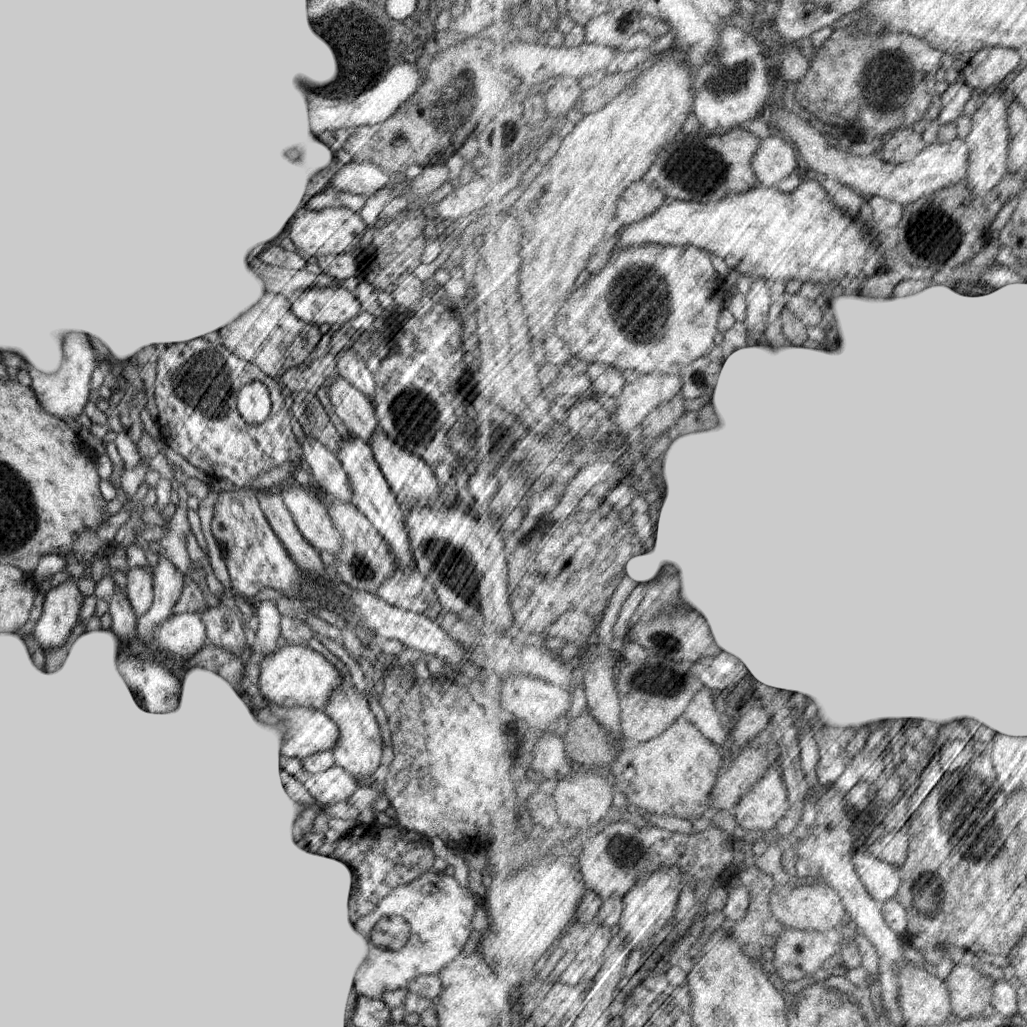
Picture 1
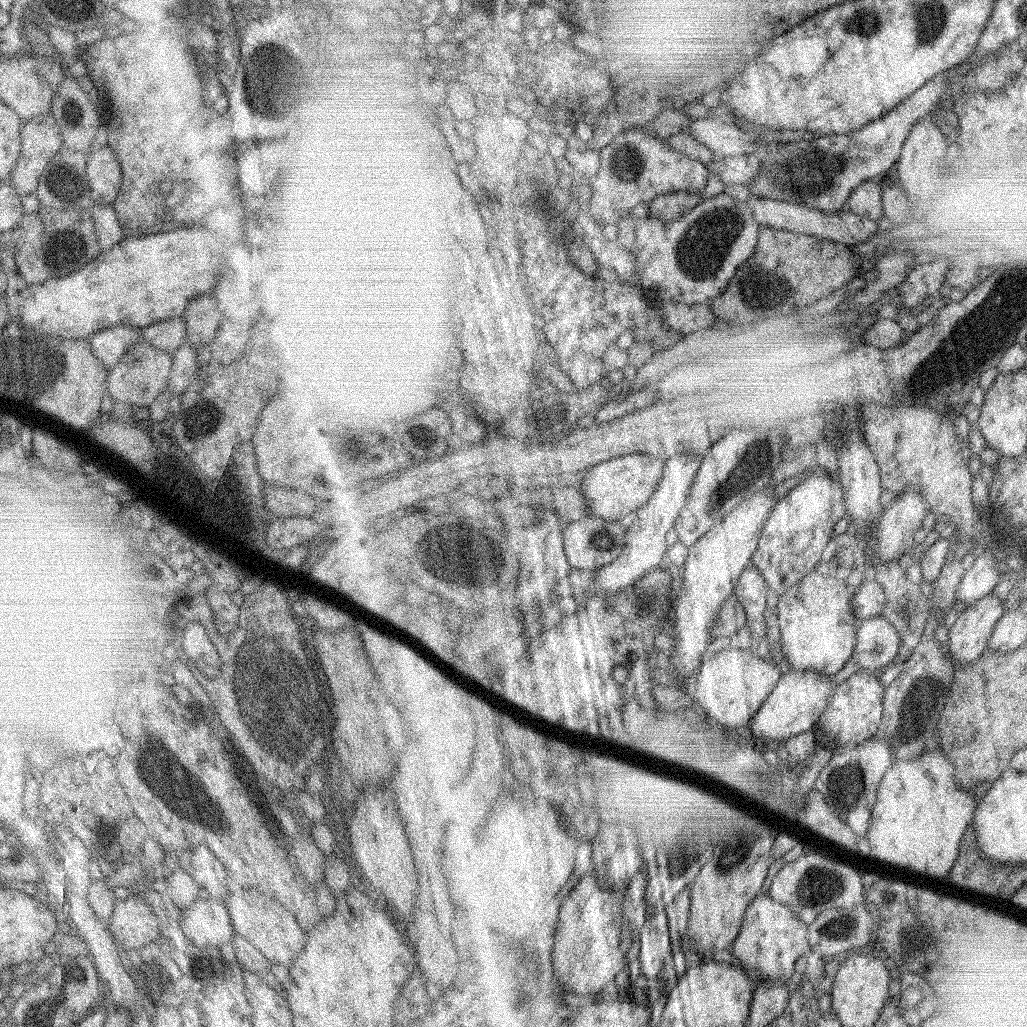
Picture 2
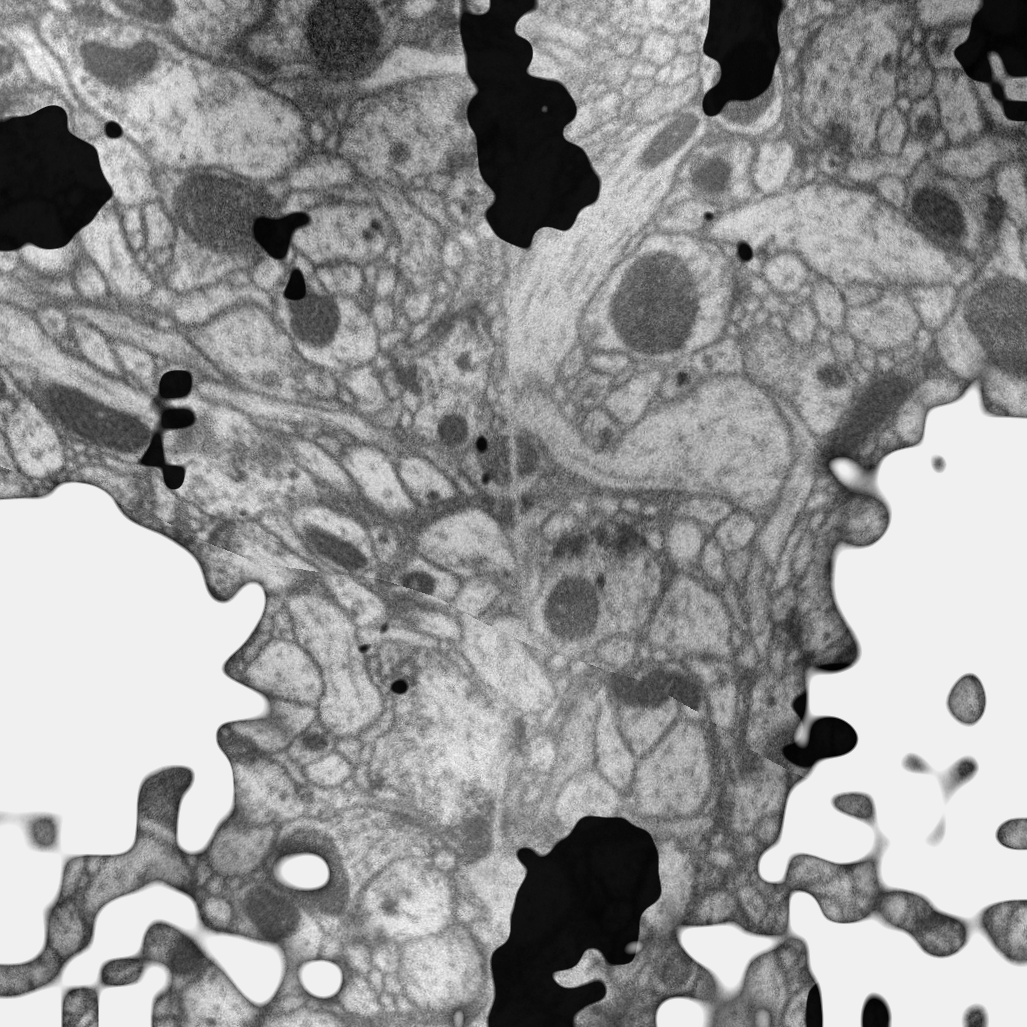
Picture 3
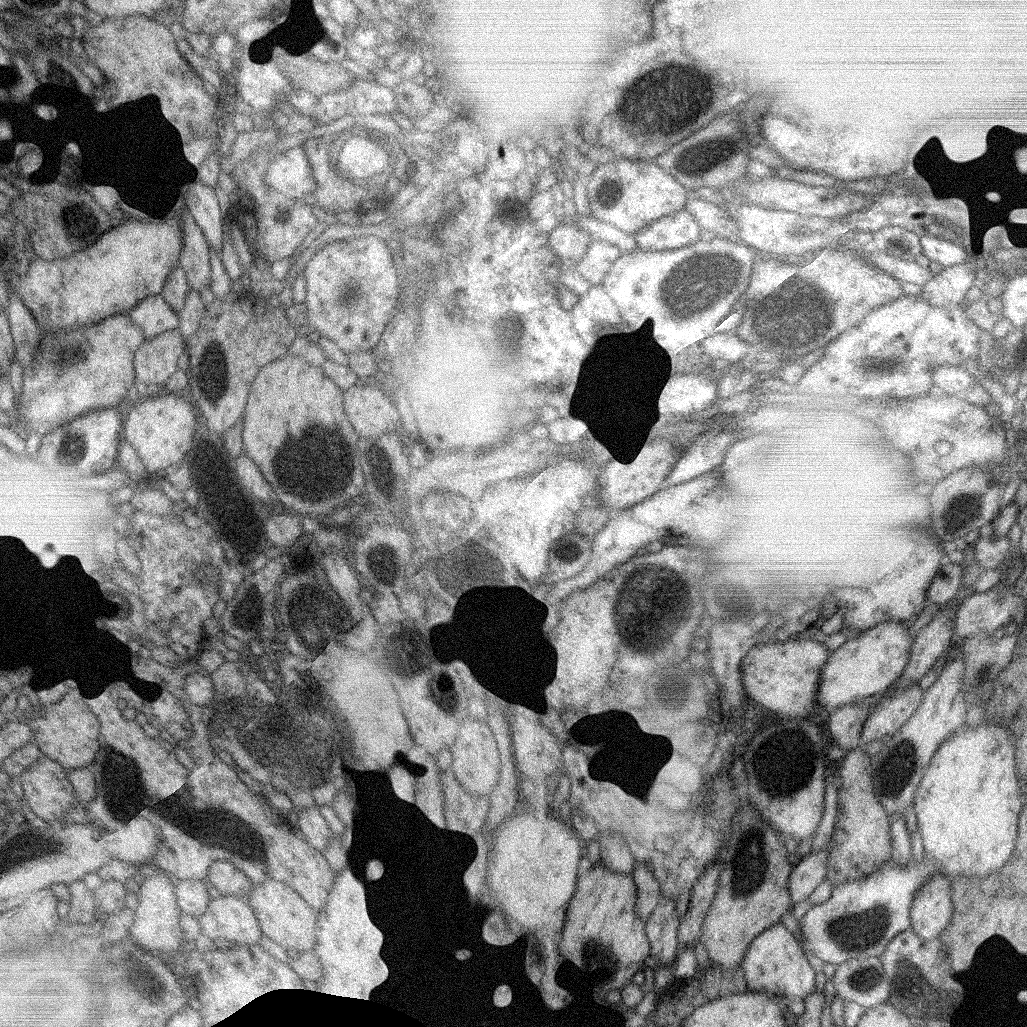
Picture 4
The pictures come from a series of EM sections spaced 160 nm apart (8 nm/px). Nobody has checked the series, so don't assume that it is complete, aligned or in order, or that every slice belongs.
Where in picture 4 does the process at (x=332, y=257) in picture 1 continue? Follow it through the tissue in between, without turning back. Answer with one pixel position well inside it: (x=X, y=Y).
(x=672, y=234)

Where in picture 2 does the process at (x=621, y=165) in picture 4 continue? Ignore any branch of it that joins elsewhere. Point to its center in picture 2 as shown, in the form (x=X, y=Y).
(x=637, y=167)

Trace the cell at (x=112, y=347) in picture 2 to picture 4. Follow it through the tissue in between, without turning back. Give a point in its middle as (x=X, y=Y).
(x=152, y=317)

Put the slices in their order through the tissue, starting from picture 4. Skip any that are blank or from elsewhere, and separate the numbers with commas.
4, 2, 3, 1

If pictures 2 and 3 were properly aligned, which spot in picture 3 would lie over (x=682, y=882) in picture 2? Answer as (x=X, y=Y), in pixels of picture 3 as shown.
(x=319, y=909)

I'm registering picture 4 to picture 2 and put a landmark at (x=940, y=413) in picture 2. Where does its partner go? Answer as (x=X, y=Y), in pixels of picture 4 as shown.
(x=984, y=429)

